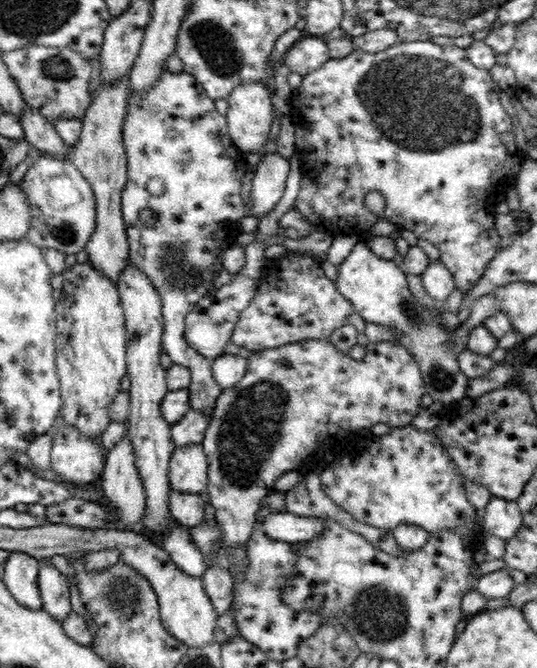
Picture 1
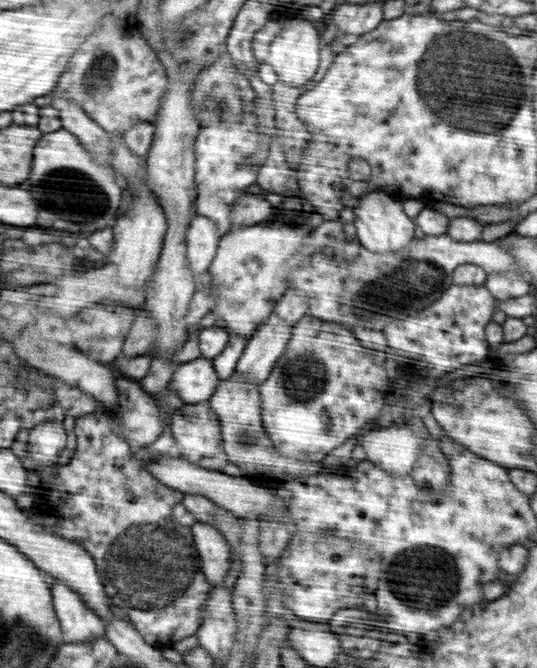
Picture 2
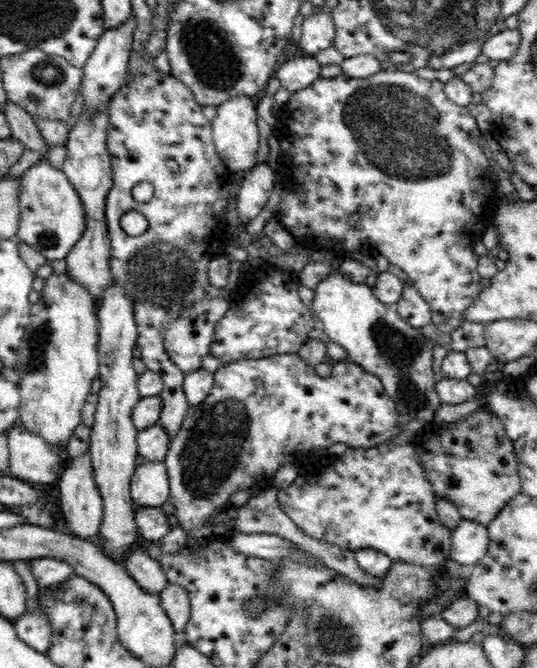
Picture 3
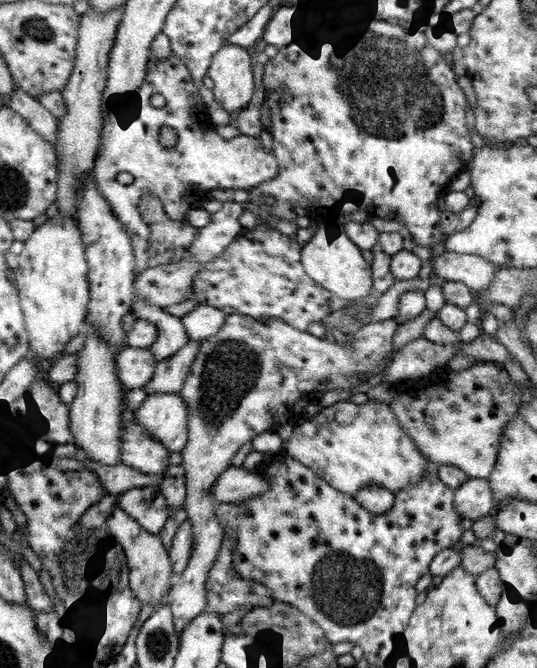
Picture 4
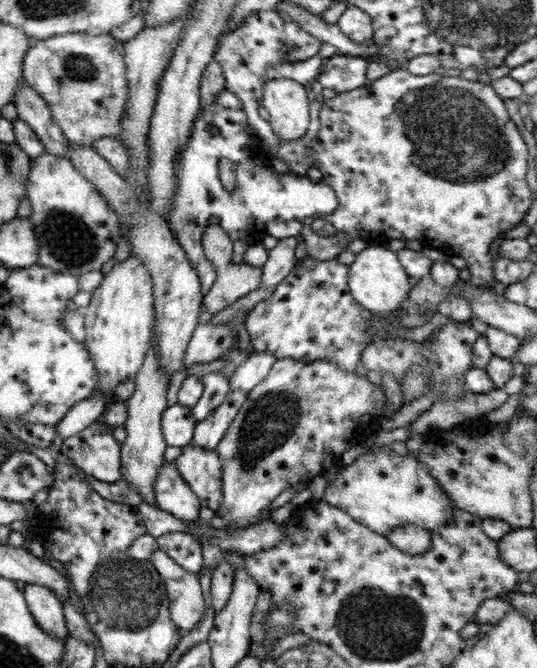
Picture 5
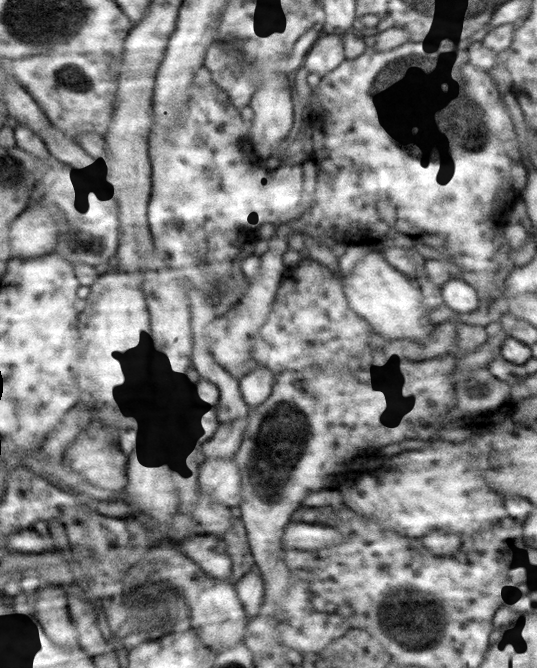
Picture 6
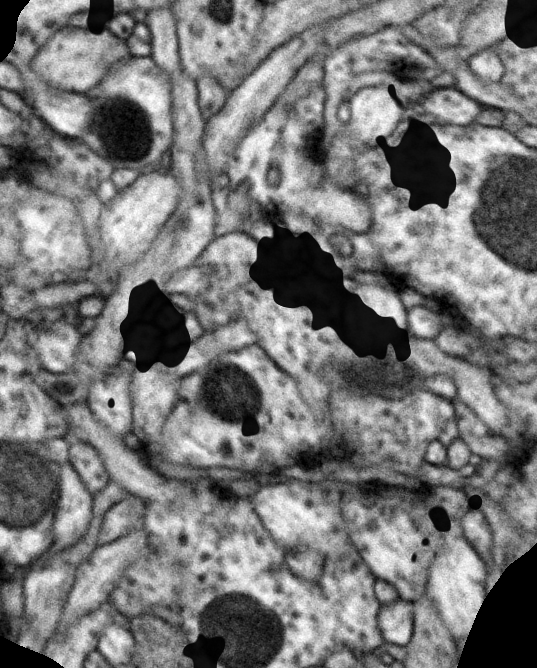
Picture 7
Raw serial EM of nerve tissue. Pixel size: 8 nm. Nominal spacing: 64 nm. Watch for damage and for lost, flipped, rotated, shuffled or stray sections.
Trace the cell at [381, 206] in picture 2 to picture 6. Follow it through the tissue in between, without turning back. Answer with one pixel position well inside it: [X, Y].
[391, 303]

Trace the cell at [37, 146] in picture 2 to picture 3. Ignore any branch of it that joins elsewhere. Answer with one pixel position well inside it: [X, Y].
[52, 218]

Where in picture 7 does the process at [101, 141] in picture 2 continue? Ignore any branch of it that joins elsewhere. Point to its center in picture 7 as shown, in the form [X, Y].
[160, 21]

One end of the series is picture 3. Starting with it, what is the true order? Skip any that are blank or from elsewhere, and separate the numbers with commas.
3, 1, 6, 4, 5, 7, 2

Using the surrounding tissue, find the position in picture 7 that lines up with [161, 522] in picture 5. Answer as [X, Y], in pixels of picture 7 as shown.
[82, 432]

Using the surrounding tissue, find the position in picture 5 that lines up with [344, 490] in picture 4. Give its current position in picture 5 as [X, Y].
[378, 535]

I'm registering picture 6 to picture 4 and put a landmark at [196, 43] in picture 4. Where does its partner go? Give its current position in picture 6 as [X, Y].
[237, 74]

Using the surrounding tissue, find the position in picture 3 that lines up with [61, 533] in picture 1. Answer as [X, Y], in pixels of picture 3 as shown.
[19, 534]

